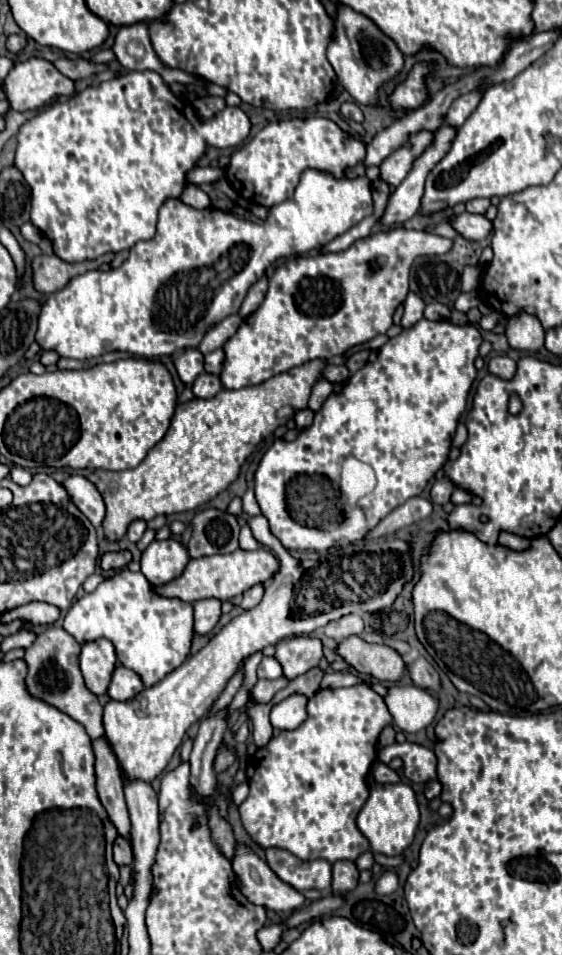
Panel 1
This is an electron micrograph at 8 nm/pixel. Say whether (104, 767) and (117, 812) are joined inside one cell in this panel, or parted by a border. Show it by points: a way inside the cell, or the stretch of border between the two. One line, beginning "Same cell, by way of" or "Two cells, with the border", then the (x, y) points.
Same cell, by way of (118, 789)

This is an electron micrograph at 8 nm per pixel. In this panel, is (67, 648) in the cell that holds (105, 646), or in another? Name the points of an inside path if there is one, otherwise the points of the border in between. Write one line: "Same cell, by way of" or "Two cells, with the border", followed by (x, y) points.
Two cells, with the border (82, 645), (80, 669), (85, 686), (98, 697)

